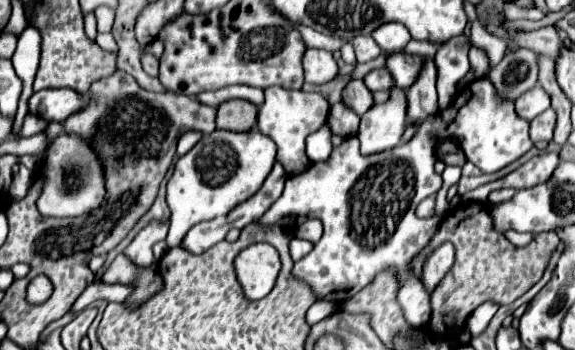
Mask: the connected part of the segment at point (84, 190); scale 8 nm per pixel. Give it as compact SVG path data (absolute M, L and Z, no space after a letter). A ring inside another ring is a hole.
M63 132L45 152L45 164L47 180L43 186L43 194L37 200L37 210L41 212L41 216L85 216L101 204L101 198L105 196L101 164L97 162L93 150L81 142L81 138Z

